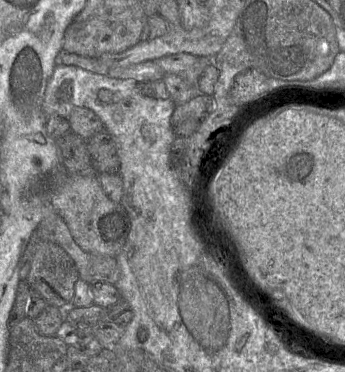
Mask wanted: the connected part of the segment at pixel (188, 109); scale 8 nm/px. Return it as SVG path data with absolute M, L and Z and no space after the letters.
M199 95L183 104L176 104L171 116L171 126L176 136L189 138L214 110L214 100L209 95Z

